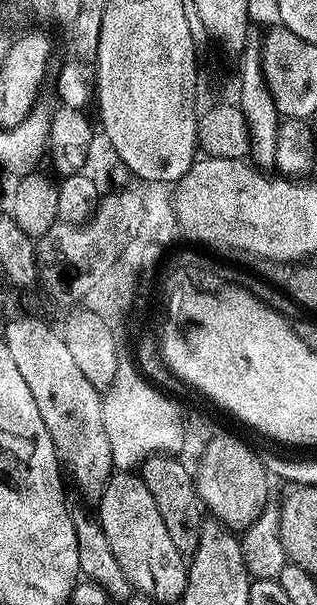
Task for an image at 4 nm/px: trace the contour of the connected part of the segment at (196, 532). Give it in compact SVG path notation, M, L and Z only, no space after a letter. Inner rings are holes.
M154 452L140 465L140 476L148 491L152 491L152 499L156 499L156 508L164 519L164 528L168 530L172 543L176 543L182 554L192 555L200 543L204 502L197 493L193 472L188 467L186 470L185 463L176 458L169 452Z

